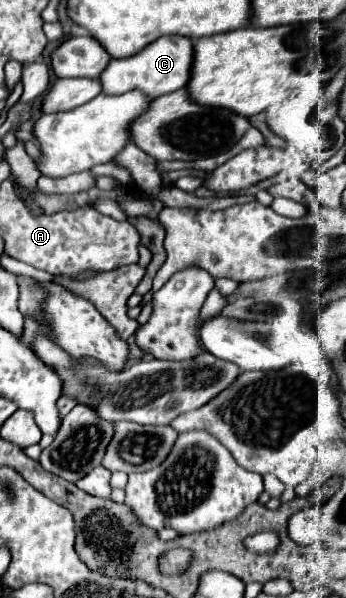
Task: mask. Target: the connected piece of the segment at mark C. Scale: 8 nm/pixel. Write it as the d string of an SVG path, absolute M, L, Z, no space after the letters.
M167 35L159 37L159 41L153 41L141 53L129 59L111 59L109 67L105 69L105 73L101 73L99 79L103 83L103 93L107 95L121 95L139 89L151 99L155 99L177 89L183 89L191 77L191 65L193 65L193 39L183 35Z

